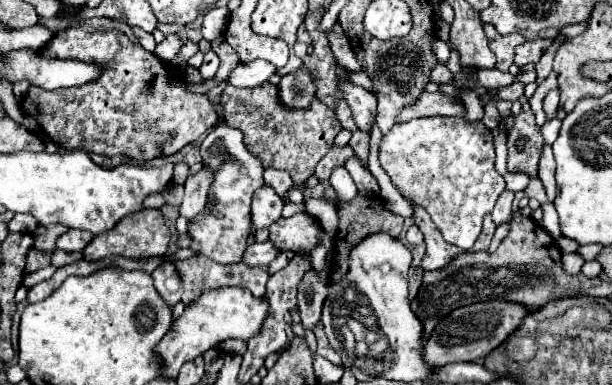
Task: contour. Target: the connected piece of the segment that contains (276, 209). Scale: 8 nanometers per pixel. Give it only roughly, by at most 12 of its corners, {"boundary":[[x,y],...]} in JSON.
{"boundary":[[264,185],[252,197],[252,223],[270,229],[284,201]]}

